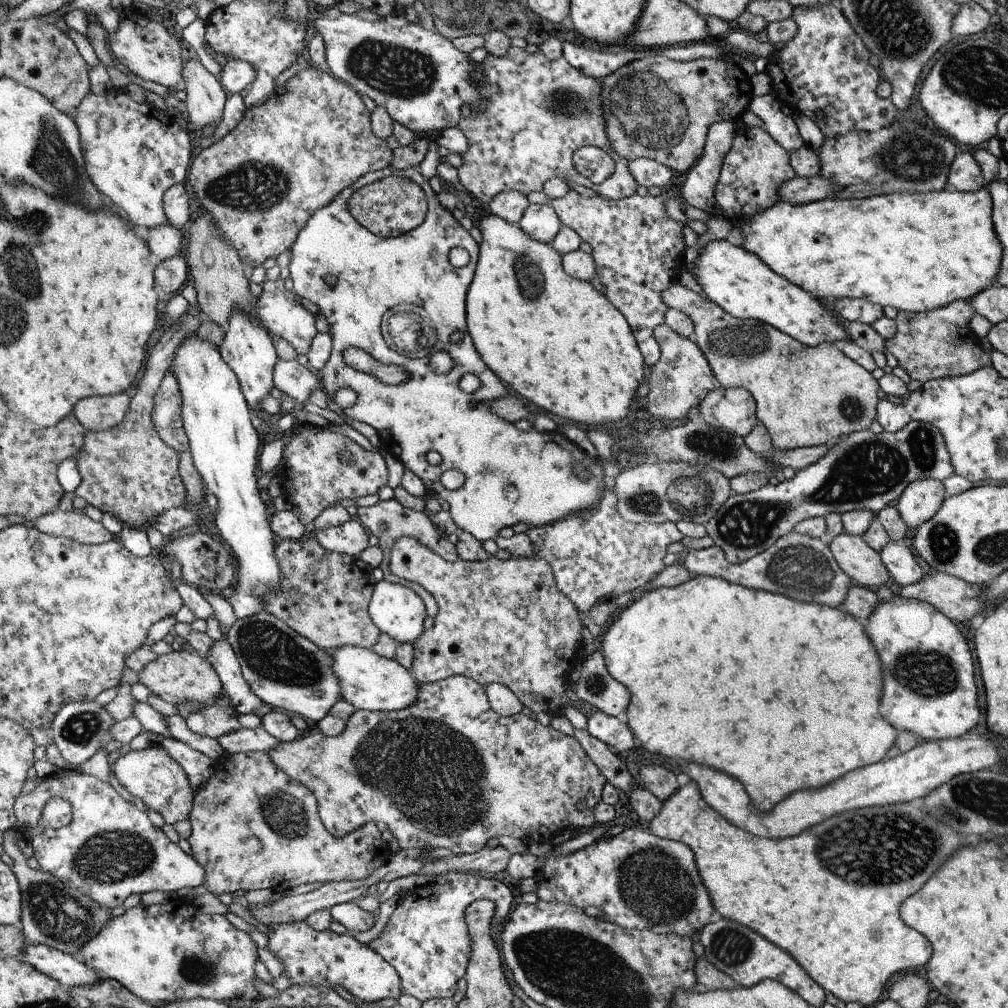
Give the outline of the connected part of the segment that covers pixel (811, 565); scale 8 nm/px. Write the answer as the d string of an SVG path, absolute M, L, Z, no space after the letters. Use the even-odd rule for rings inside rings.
M791 532L778 538L773 546L740 564L728 563L725 560L725 553L718 546L713 545L689 552L683 566L692 577L698 575L719 577L746 588L756 588L756 590L762 588L793 600L818 602L831 608L842 607L854 584L850 576L838 566L830 548L822 540L802 536L798 532Z

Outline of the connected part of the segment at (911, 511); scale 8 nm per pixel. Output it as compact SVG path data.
M926 478L912 482L898 498L896 508L906 528L918 530L936 515L946 498L943 482Z

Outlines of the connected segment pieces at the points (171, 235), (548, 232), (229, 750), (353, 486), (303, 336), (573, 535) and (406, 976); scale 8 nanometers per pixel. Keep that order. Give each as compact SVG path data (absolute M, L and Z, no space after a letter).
M169 223L148 230L147 244L157 263L180 256L178 254L182 250L182 234L183 231L170 226Z
M546 203L530 204L518 226L524 234L528 234L528 240L550 244L562 225L554 208Z
M263 724L254 729L240 728L240 730L228 732L224 736L218 736L217 740L224 754L228 755L247 751L261 751L269 754L280 744L280 741L266 732Z
M324 423L318 428L301 426L291 433L292 438L283 449L291 473L283 477L281 496L293 505L302 524L313 522L327 507L334 507L340 500L373 495L387 486L388 466L376 450L364 450L344 434L330 432Z
M282 267L281 274L277 280L266 280L262 283L264 291L258 299L257 309L260 321L264 328L268 328L269 334L282 336L289 341L297 350L297 355L306 355L310 352L313 338L318 334L316 328L316 316L306 310L298 300L293 290L286 289L286 278L289 276L289 268Z
M607 481L596 510L574 514L574 516L568 516L568 518L558 520L554 524L546 524L546 526L532 528L522 534L514 534L512 538L498 536L495 542L498 549L507 550L512 554L512 557L533 557L548 560L554 577L560 583L558 590L564 592L570 598L570 602L576 604L578 611L590 613L598 600L611 600L626 592L637 594L647 589L650 580L662 572L664 568L667 568L664 564L667 547L675 542L680 543L683 538L680 530L672 522L632 523L624 520L616 508L617 501L618 498Z
M446 873L434 884L428 884L427 887L421 887L413 892L406 892L396 906L396 910L392 912L382 934L370 942L369 947L373 948L374 952L380 953L388 963L397 965L403 994L412 996L422 1003L438 998L453 999L458 989L458 980L465 977L472 954L470 934L465 922L466 908L469 908L470 904L476 900L489 898L495 905L494 916L490 922L494 933L510 914L511 906L517 902L508 886L495 879L483 878L476 873Z

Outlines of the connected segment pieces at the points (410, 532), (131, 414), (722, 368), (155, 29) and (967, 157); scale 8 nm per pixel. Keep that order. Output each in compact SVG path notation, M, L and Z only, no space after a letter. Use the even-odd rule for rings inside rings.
M392 498L391 500L380 500L374 506L368 506L367 508L358 507L356 516L360 519L361 525L364 526L364 528L369 529L370 533L376 536L379 540L379 548L383 553L383 560L379 569L383 573L383 579L386 580L386 582L402 584L402 586L414 590L414 592L422 598L422 601L426 606L427 616L436 618L436 616L438 616L438 606L432 595L418 583L399 578L390 571L390 550L392 549L392 546L394 546L394 542L396 542L400 536L410 536L410 538L416 538L419 544L424 544L426 548L430 548L434 554L440 556L443 560L455 562L459 559L456 546L452 544L452 542L449 542L449 538L432 523L432 520L426 516L424 511L416 512L416 510L410 510L410 508L402 506L402 504L395 498Z
M190 305L190 312L166 329L162 339L150 350L146 372L136 386L136 394L130 400L123 422L110 430L86 432L84 447L75 457L81 477L75 496L84 498L102 512L110 512L125 526L138 526L148 531L162 512L187 506L184 478L180 474L180 454L158 436L152 413L158 388L173 364L174 354L186 338L198 332L202 322L198 305Z
M677 281L670 284L670 286L662 292L662 302L666 304L666 307L676 309L686 314L686 316L690 316L690 319L694 322L694 342L697 344L698 348L701 349L706 360L708 360L712 373L721 387L744 388L744 390L750 392L756 402L756 418L759 423L766 428L768 434L770 434L773 450L788 452L789 450L796 450L798 448L824 446L824 444L831 446L846 435L870 429L870 426L874 420L876 420L877 406L880 402L878 391L881 389L878 380L876 380L868 370L862 368L860 364L856 364L854 360L850 360L850 358L848 358L844 352L836 348L834 344L820 344L819 346L814 346L814 348L808 347L798 342L798 340L783 334L780 330L762 323L760 320L735 318L728 314L728 312L725 312L717 303L711 302L710 300L705 302L704 298L702 298L698 292L688 290L688 288L681 286Z
M132 7L120 12L120 24L114 34L108 34L112 54L126 68L144 81L152 81L172 89L182 80L184 60L181 58L180 41L156 20L149 20Z
M969 152L958 153L950 166L947 183L956 191L978 192L986 186L980 166Z

